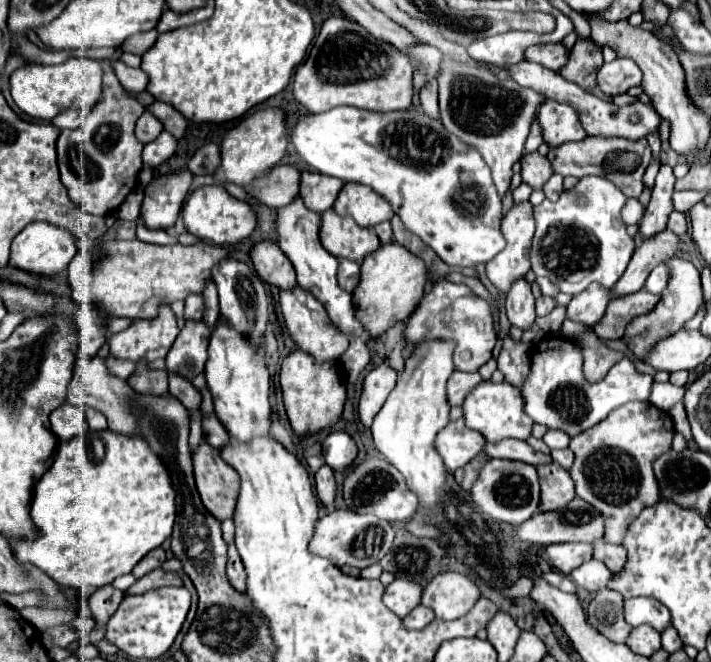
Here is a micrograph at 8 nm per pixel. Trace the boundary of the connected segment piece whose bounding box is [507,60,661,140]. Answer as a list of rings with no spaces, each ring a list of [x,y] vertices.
[[[527,60],[519,62],[515,66],[509,66],[507,70],[511,72],[511,78],[517,84],[533,88],[539,94],[545,94],[545,98],[551,98],[551,100],[557,100],[561,104],[571,106],[577,112],[577,116],[579,116],[585,132],[591,134],[591,136],[621,136],[621,138],[641,140],[641,138],[647,138],[649,134],[653,134],[653,132],[659,130],[661,116],[655,112],[655,108],[651,104],[633,102],[633,104],[627,104],[627,106],[615,106],[609,100],[601,100],[595,94],[591,94],[587,90],[581,90],[575,82],[565,80],[559,72],[549,70],[549,68],[545,68],[541,64],[535,64],[535,62],[527,62]]]

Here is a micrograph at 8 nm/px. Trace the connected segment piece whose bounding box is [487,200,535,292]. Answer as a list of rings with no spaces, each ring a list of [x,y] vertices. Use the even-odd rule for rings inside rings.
[[[529,200],[515,204],[503,218],[503,236],[507,246],[487,262],[487,276],[491,284],[503,292],[509,292],[513,278],[521,278],[529,272],[529,250],[535,234],[533,204]]]

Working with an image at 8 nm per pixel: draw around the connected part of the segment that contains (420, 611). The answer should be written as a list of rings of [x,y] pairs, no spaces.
[[[419,604],[417,608],[413,608],[413,610],[403,618],[403,622],[405,622],[405,626],[407,626],[409,630],[421,630],[421,628],[425,628],[433,618],[435,618],[433,610],[427,608],[427,606],[423,606],[423,604]]]

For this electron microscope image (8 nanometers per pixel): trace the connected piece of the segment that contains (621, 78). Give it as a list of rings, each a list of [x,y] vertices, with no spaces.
[[[615,58],[609,64],[603,64],[597,72],[597,84],[607,96],[625,94],[631,86],[641,84],[641,70],[631,58]]]

